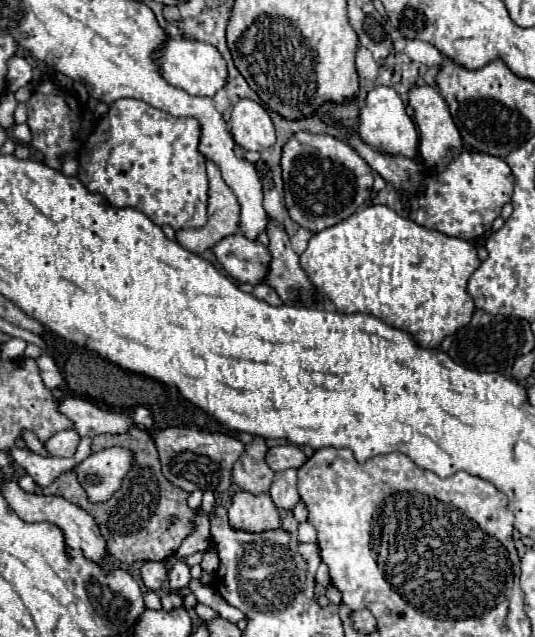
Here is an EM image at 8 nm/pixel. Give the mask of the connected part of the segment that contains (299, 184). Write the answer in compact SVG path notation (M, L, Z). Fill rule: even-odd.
M308 131L294 133L282 147L280 165L288 213L292 221L310 233L324 231L356 213L364 205L374 183L368 163L348 143L332 135L314 135Z

